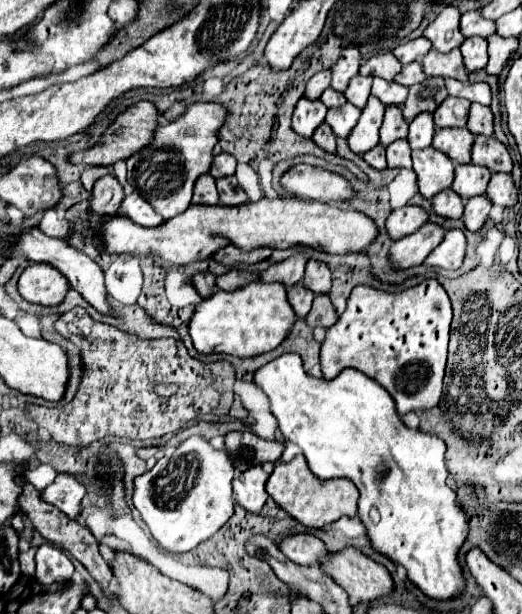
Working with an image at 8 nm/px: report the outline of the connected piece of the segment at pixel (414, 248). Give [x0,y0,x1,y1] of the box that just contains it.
[389,222,447,268]

